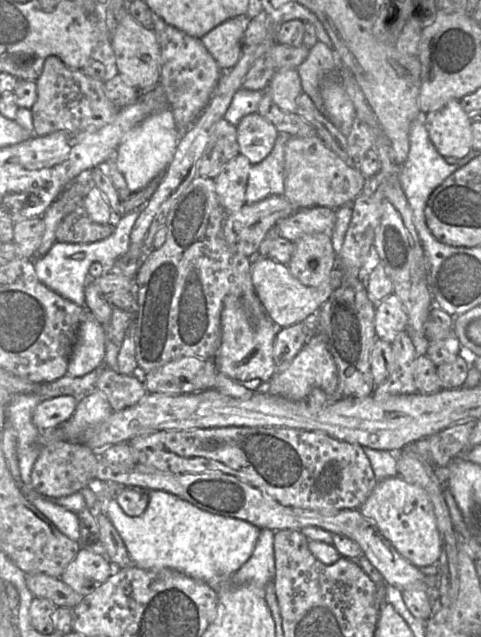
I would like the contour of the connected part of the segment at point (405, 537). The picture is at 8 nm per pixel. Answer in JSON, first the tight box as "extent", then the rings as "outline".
{"extent":[359,475,441,568],"outline":[[[399,475],[377,481],[366,501],[359,507],[359,512],[372,521],[380,533],[392,544],[398,553],[420,568],[435,564],[440,556],[441,542],[432,503],[424,489],[404,481]]]}

